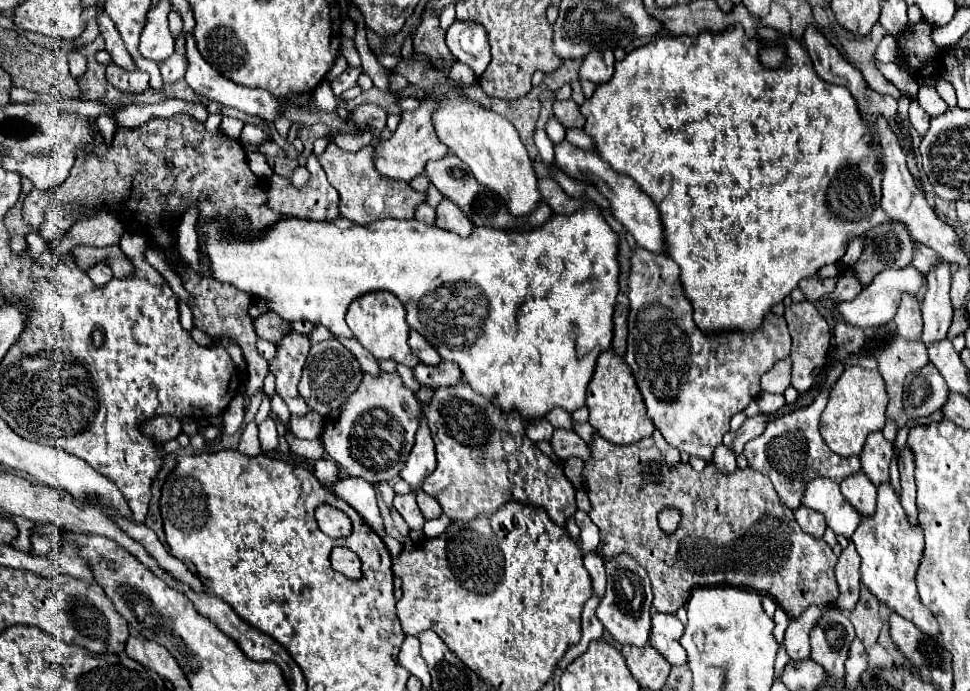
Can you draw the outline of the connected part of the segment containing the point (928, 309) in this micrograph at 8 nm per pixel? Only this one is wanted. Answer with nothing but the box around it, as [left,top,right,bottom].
[921,261,953,343]

